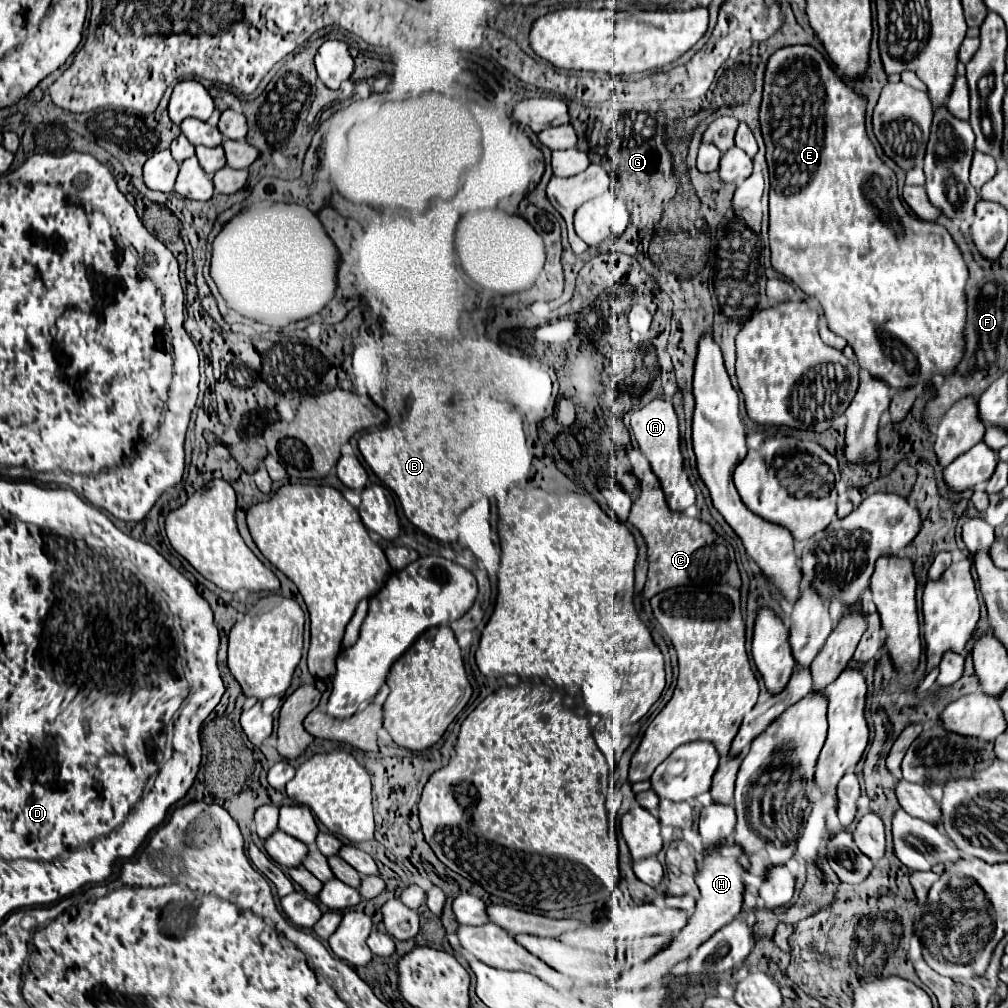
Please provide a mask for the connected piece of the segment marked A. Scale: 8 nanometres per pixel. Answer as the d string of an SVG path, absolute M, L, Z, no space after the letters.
M653 399L643 409L637 409L631 413L631 429L635 433L639 449L651 463L651 469L661 483L669 509L685 511L689 505L695 503L695 491L683 469L683 457L681 457L681 449L679 449L679 421L673 411L673 405L665 399Z

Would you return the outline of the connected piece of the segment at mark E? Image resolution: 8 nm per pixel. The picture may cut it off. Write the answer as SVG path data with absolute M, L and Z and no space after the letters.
M789 47L793 51L777 51L771 55L765 71L765 89L763 89L763 103L761 103L761 131L767 145L767 163L769 163L769 177L771 177L771 191L769 191L769 243L771 243L771 265L777 273L791 279L805 295L815 297L827 317L827 325L833 333L843 337L847 345L853 347L859 367L867 369L871 377L885 381L893 389L907 389L915 387L919 379L927 387L933 385L933 375L949 375L955 373L957 363L965 353L965 317L967 317L967 265L961 257L959 247L951 239L945 227L929 221L921 221L909 211L903 209L897 197L897 177L895 173L877 157L875 147L871 145L865 133L865 99L853 93L841 77L827 65L821 53L813 47Z

